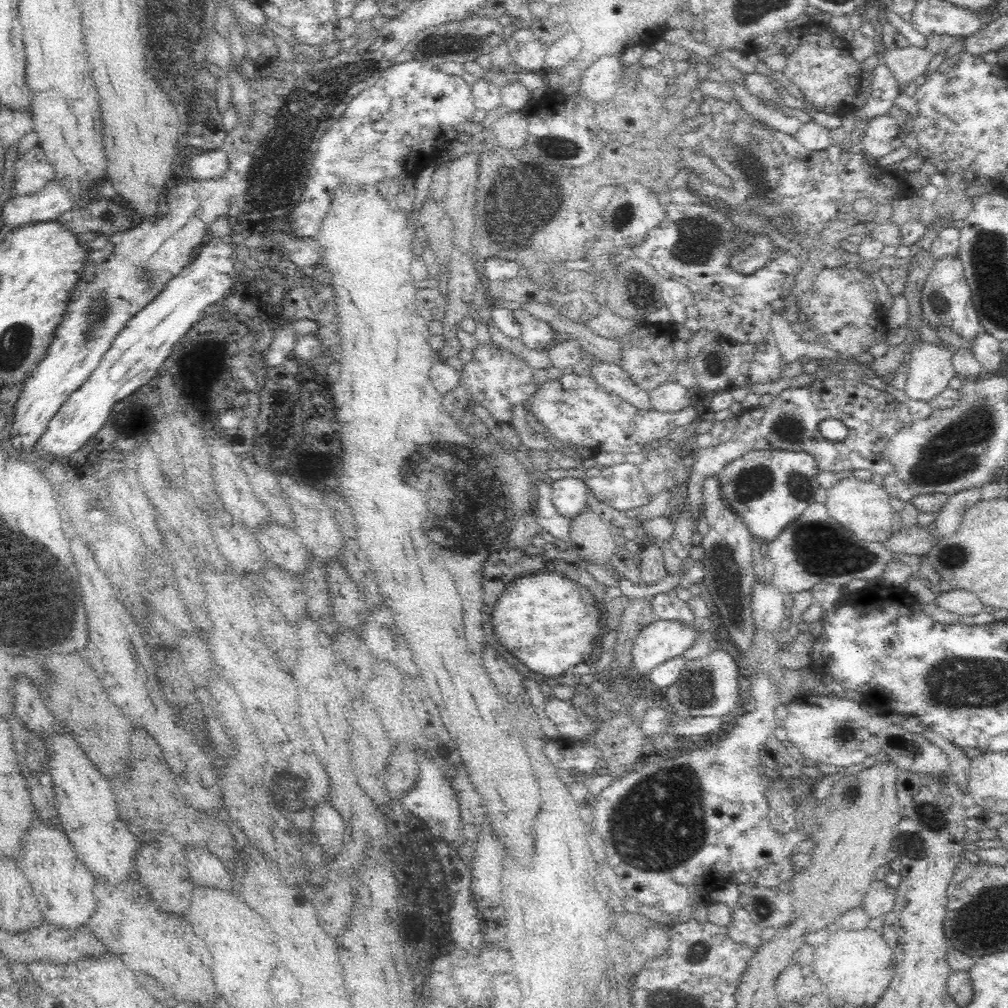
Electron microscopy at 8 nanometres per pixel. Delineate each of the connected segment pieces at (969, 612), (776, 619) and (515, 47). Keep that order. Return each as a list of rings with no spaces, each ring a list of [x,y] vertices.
[[[949,587],[942,588],[936,592],[934,605],[942,606],[942,608],[955,612],[959,616],[974,616],[979,612],[987,610],[986,605],[978,599],[976,594]]]
[[[758,579],[753,586],[751,602],[755,626],[766,632],[775,632],[780,638],[779,629],[789,611],[788,599],[780,594],[780,590]]]
[[[514,27],[504,41],[511,52],[511,60],[521,70],[542,73],[547,55],[547,48],[531,28]]]

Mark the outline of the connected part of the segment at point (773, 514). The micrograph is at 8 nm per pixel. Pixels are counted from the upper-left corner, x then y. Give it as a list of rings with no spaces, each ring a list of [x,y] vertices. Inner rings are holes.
[[[759,450],[743,454],[736,460],[726,464],[721,472],[716,474],[720,481],[720,493],[726,499],[728,507],[736,511],[736,517],[748,525],[748,531],[752,538],[766,539],[773,541],[780,534],[784,527],[796,520],[802,511],[814,503],[814,494],[821,488],[818,484],[817,474],[820,471],[816,465],[814,455],[806,452],[792,452],[787,450]]]

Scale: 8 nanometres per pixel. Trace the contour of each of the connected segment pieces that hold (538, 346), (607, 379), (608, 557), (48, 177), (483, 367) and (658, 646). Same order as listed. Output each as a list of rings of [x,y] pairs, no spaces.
[[[516,309],[513,317],[521,325],[520,340],[532,350],[546,350],[554,346],[554,334],[557,332],[545,322],[534,318],[524,309]]]
[[[601,361],[592,364],[592,366],[592,378],[606,391],[620,396],[638,410],[652,410],[649,391],[640,388],[634,381],[630,380],[621,366]]]
[[[584,511],[571,520],[569,526],[570,547],[582,556],[585,561],[593,561],[602,565],[610,566],[615,559],[615,544],[613,536],[615,532],[609,525],[609,517],[599,511]]]
[[[40,145],[20,156],[14,164],[14,196],[26,196],[38,192],[49,181],[56,179],[56,172],[48,162]]]
[[[496,343],[479,344],[473,350],[472,360],[465,362],[465,366],[461,373],[461,381],[467,387],[470,395],[474,396],[474,400],[484,406],[483,415],[490,415],[491,420],[498,422],[501,426],[508,425],[513,415],[512,406],[514,404],[524,404],[524,400],[532,398],[534,392],[538,390],[539,385],[534,381],[533,368],[528,365],[524,359],[514,355],[511,351],[505,350]]]
[[[655,620],[634,640],[634,673],[647,676],[658,666],[687,652],[695,642],[696,626],[678,621]]]

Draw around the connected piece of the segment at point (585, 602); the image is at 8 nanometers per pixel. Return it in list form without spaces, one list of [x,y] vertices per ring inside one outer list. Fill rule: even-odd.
[[[542,570],[517,578],[490,609],[492,618],[488,619],[494,624],[498,642],[522,662],[522,669],[556,680],[577,664],[594,658],[594,640],[603,628],[602,613],[591,590],[564,574]]]

